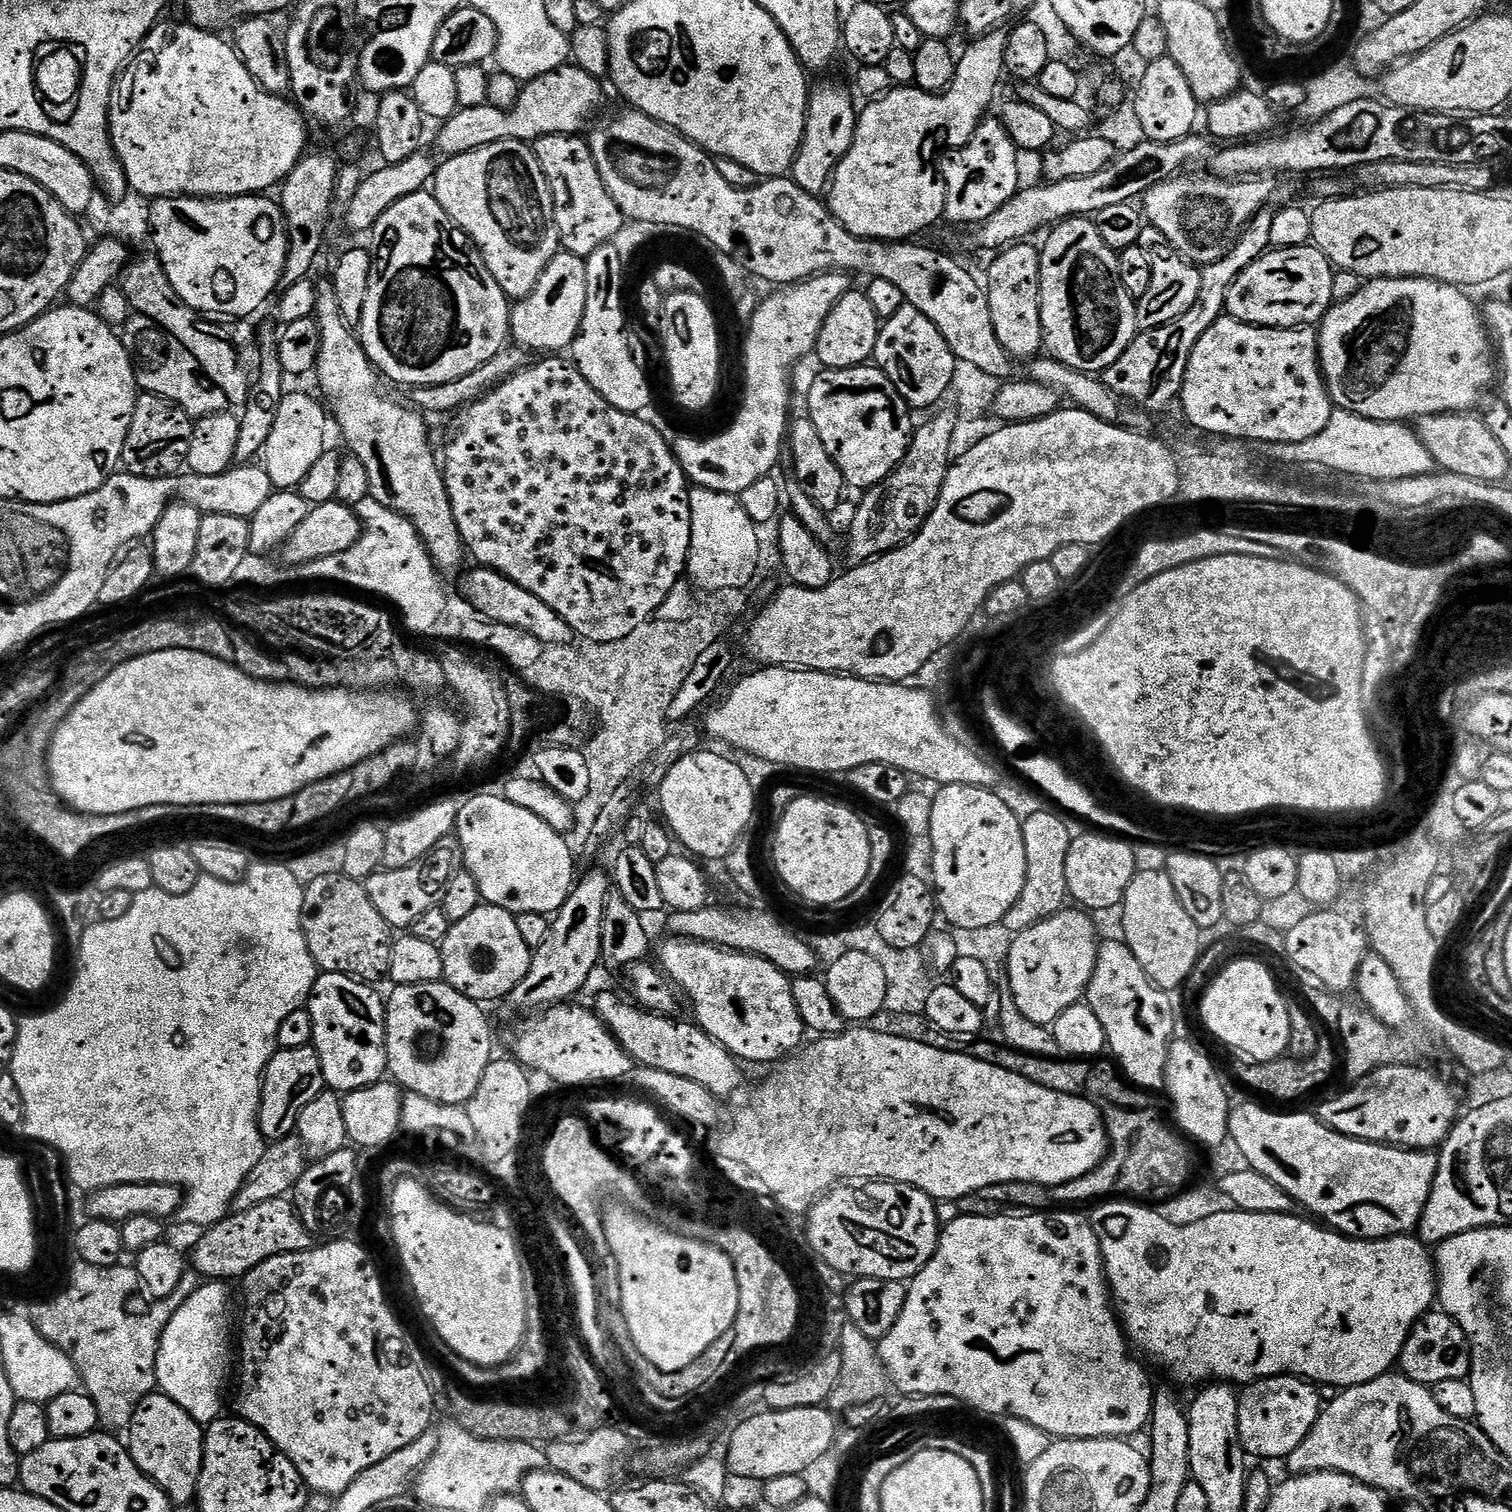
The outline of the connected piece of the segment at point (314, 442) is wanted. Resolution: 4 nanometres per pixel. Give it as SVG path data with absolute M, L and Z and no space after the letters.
M285 391L276 405L274 430L266 440L262 453L262 466L270 474L270 482L276 490L296 490L300 483L310 474L310 466L322 458L326 451L324 435L330 428L330 412L323 403L320 404L308 392Z

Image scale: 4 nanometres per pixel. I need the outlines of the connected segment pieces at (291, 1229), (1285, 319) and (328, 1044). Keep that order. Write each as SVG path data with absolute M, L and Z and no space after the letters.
M279 1196L270 1202L262 1202L262 1206L254 1206L254 1210L245 1212L233 1211L231 1214L213 1224L211 1228L203 1233L204 1236L196 1244L192 1256L190 1252L190 1264L197 1268L204 1275L203 1279L208 1282L233 1282L239 1281L248 1275L250 1270L254 1270L262 1262L266 1262L275 1256L282 1254L294 1254L295 1252L305 1252L314 1246L314 1234L300 1220L300 1213L296 1210L296 1205L291 1199Z
M1315 246L1272 248L1234 278L1224 307L1227 315L1260 328L1316 326L1334 303L1335 277L1332 261Z
M333 972L317 975L306 1005L314 1018L311 1047L322 1062L324 1083L338 1093L362 1090L385 1079L388 1072L388 1043L384 1033L386 1004L371 983Z

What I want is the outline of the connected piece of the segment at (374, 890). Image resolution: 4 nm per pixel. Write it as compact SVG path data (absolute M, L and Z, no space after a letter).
M449 838L440 841L418 862L376 872L363 881L363 885L366 894L370 894L370 902L378 906L378 914L382 914L382 918L386 918L386 922L391 924L393 929L408 930L414 922L418 922L418 918L422 918L422 914L426 914L426 910L437 907L443 901L446 886L457 868L458 845L455 839Z

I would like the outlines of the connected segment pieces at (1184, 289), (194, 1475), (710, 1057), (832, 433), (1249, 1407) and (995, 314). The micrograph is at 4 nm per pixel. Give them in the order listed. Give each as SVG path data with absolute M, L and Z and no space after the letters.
M1145 226L1140 235L1140 245L1150 254L1154 266L1154 278L1150 278L1150 290L1146 290L1144 297L1136 301L1137 329L1157 328L1178 319L1194 302L1200 293L1201 269L1187 261L1179 252L1175 252L1166 242L1166 238L1157 228Z
M153 1394L145 1398L134 1410L134 1418L129 1422L126 1435L126 1447L132 1453L132 1460L148 1475L157 1486L168 1495L173 1505L191 1505L196 1498L198 1478L202 1474L202 1458L204 1457L205 1429L182 1406L178 1406L169 1396Z
M612 992L602 993L597 998L596 1004L594 1003L594 1011L603 1024L612 1031L612 1037L632 1055L633 1061L637 1065L662 1070L666 1074L678 1074L682 1078L690 1078L690 1082L698 1082L698 1086L706 1086L706 1090L717 1098L732 1096L739 1090L741 1065L736 1057L727 1052L713 1036L706 1034L695 1023L679 1024L676 1021L678 1019L671 1015L657 1015L652 1011L645 1011L644 1008L632 1002L624 1004L625 997L621 996L615 996Z
M833 368L821 373L808 388L807 419L818 426L818 435L830 458L838 462L844 483L870 489L903 462L913 437L913 409L881 368Z
M1271 1376L1265 1380L1255 1380L1239 1393L1238 1402L1238 1434L1249 1457L1257 1456L1260 1460L1283 1461L1298 1446L1302 1446L1302 1438L1310 1434L1314 1422L1318 1422L1322 1399L1318 1393L1317 1385L1301 1380L1299 1376Z
M1021 242L1003 249L993 259L997 260L989 266L986 279L994 334L998 334L998 342L1002 342L1002 346L1017 361L1039 357L1044 348L1040 309L1040 253L1030 245Z

